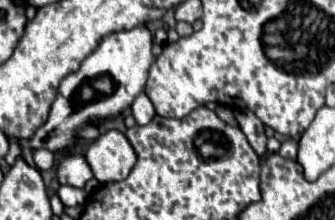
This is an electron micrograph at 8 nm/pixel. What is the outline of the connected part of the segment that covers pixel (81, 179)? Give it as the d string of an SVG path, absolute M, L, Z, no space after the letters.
M65 155L57 169L59 183L73 185L73 187L85 187L85 183L93 177L87 161L83 155Z

